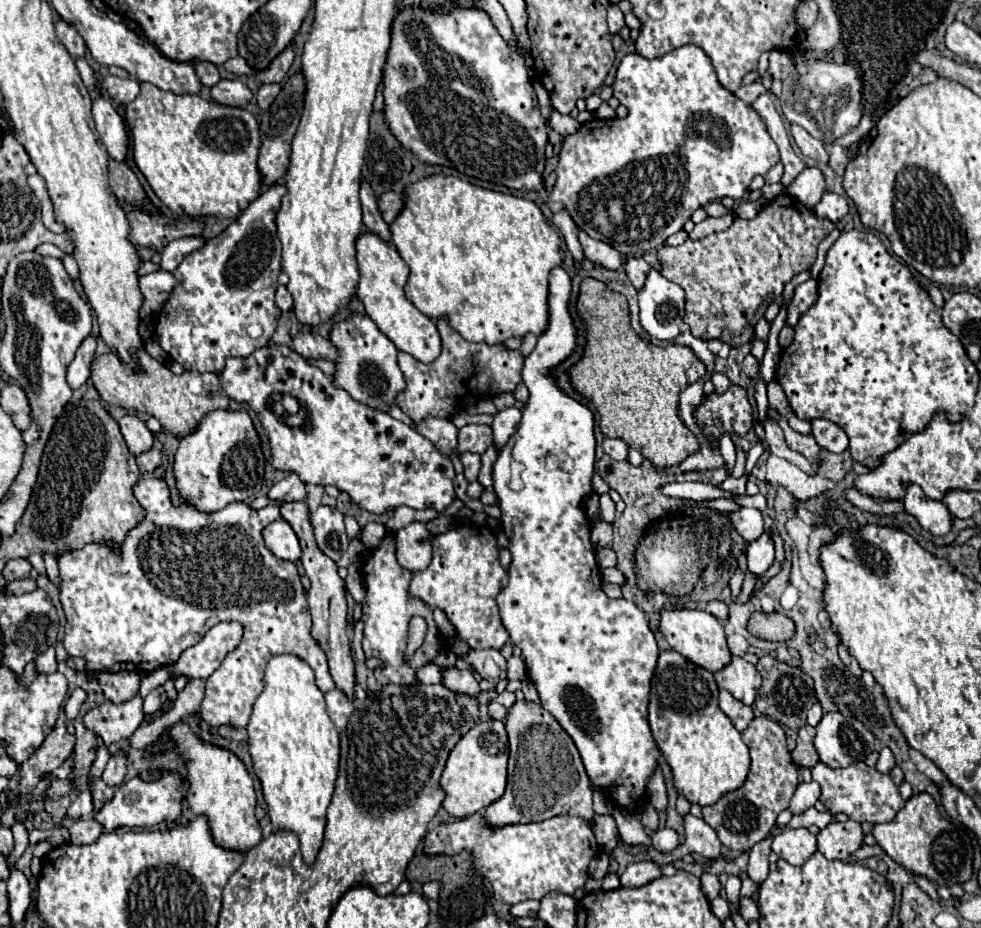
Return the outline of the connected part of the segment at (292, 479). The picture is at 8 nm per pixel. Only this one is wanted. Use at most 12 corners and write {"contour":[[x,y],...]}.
{"contour":[[287,474],[269,490],[271,502],[305,500],[307,488]]}

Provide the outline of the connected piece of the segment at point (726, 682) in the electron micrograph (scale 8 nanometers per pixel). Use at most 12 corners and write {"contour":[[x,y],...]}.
{"contour":[[741,656],[715,672],[725,688],[747,706],[755,702],[761,674]]}

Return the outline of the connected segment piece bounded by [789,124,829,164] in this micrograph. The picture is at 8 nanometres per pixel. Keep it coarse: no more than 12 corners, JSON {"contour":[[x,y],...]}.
{"contour":[[791,124],[789,132],[805,156],[827,164],[825,144]]}

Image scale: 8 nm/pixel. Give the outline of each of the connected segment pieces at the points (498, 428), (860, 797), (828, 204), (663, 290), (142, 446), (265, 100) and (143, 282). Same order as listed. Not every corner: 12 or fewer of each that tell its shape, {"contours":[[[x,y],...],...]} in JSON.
{"contours":[[[517,408],[501,410],[493,422],[493,444],[501,450],[521,420]],[[865,762],[811,768],[821,802],[855,822],[903,808],[891,776]],[[825,192],[815,216],[839,222],[849,210],[839,194]],[[651,270],[639,292],[639,318],[657,340],[683,326],[683,288]],[[137,416],[119,420],[129,450],[139,456],[153,446],[153,434]],[[263,84],[257,92],[257,104],[267,110],[279,94],[279,84]],[[157,270],[139,278],[145,324],[157,320],[175,276]]]}

